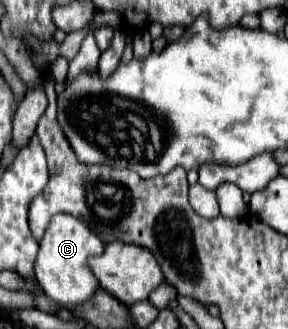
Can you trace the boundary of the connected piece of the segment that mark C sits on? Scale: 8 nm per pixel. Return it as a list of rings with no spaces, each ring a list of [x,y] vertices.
[[[58,213],[50,219],[50,225],[44,233],[44,239],[40,241],[40,251],[36,257],[36,269],[34,275],[38,283],[42,285],[46,297],[50,297],[56,305],[74,309],[96,293],[100,287],[100,281],[94,277],[94,273],[88,267],[88,257],[92,255],[102,255],[104,243],[100,237],[96,237],[80,219],[68,215],[68,213]]]

